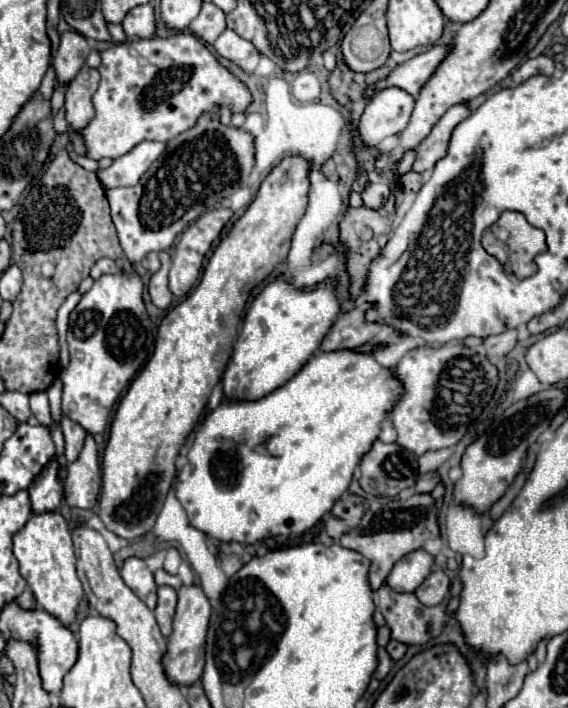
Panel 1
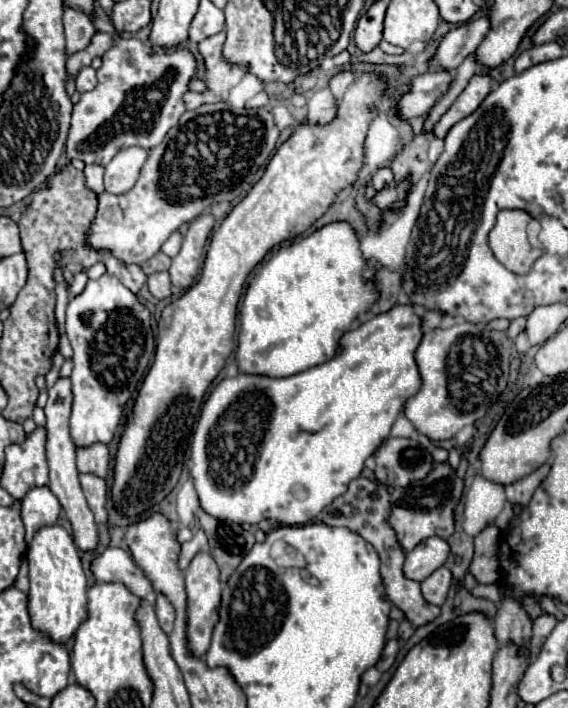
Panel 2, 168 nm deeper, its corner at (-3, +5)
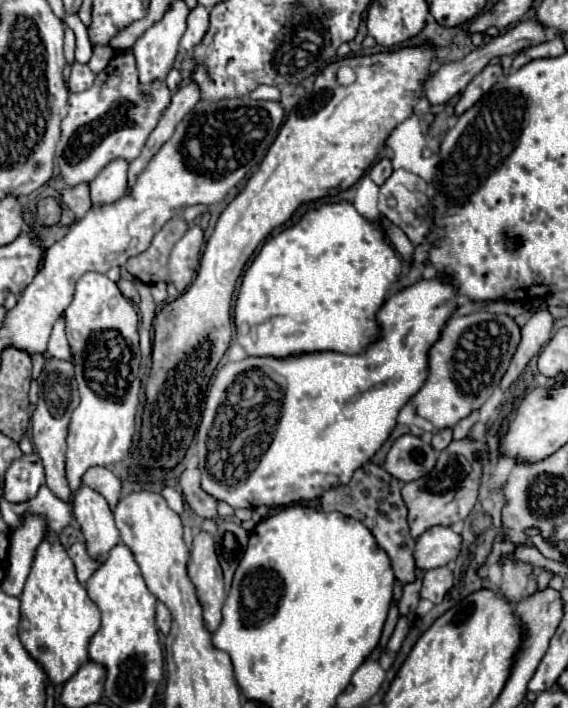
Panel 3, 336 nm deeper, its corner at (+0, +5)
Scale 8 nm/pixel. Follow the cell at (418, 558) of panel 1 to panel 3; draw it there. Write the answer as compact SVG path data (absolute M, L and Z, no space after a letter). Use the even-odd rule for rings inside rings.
M436 526L436 528L428 528L428 532L424 532L418 538L414 560L416 566L422 572L426 572L456 560L460 550L462 550L462 536L456 534L452 526Z

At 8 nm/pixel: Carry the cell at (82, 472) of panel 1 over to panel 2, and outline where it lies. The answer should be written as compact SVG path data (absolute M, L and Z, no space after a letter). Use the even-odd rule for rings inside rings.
M79 474L81 480L81 488L85 492L87 504L95 514L97 524L107 520L107 510L105 510L105 502L107 502L107 484L103 478L95 476L95 474Z

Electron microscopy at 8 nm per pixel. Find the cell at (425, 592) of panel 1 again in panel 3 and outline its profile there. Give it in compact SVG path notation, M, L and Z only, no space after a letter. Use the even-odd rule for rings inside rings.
M448 566L432 568L432 570L424 572L420 598L426 598L426 600L432 600L434 604L438 604L438 602L442 602L442 598L446 596L446 592L450 588L452 588L452 570Z

